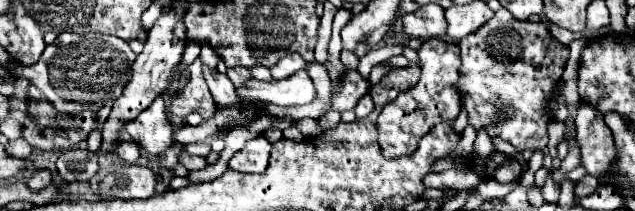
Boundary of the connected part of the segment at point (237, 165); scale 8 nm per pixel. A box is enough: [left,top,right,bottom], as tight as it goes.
[230,135,272,173]

